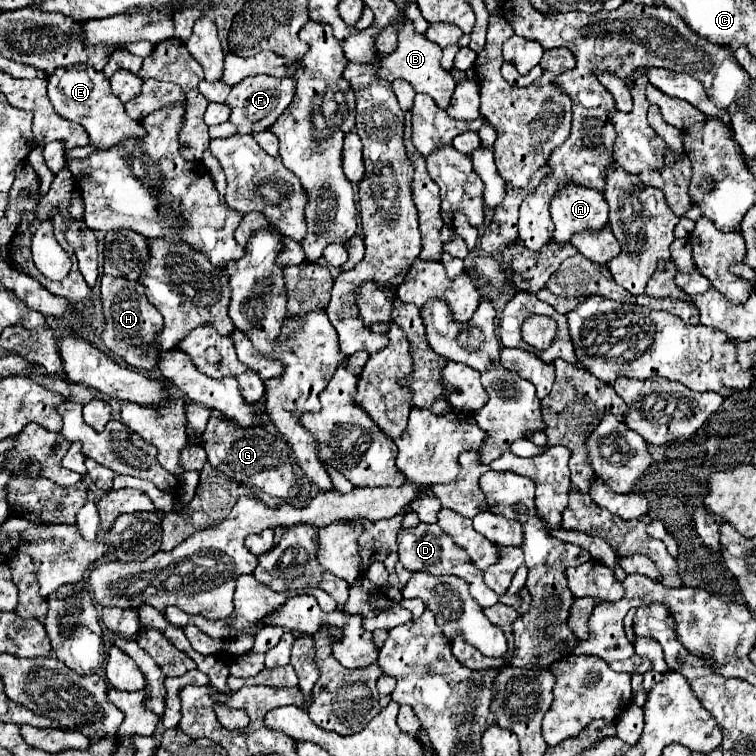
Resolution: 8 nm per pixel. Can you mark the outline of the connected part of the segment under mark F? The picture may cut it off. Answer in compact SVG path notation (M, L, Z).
M269 75L247 77L241 83L233 85L225 103L231 107L229 121L237 127L237 135L259 133L259 131L269 129L275 123L275 119L293 101L293 91L295 91L295 85L291 83L291 79L275 79L275 77L269 77Z

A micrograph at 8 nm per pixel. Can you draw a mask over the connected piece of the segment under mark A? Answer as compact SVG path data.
M563 187L551 201L555 223L553 241L565 243L581 231L601 231L607 225L607 201L601 191L585 187Z

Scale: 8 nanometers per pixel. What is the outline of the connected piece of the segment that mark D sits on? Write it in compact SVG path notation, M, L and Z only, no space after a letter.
M419 523L415 529L401 529L399 535L397 535L397 545L399 545L399 551L397 551L399 561L401 561L401 565L405 569L409 569L413 573L423 571L423 573L431 573L431 575L455 575L455 577L461 577L463 581L467 581L471 597L481 607L489 607L489 605L495 605L499 601L499 595L495 591L491 591L483 583L483 573L471 565L471 561L467 559L467 553L461 547L457 547L447 533L441 535L437 525Z

